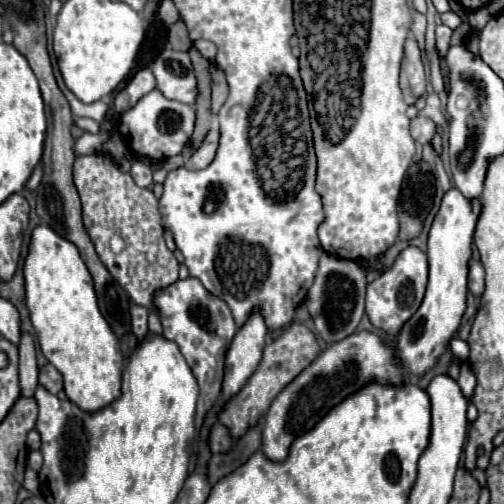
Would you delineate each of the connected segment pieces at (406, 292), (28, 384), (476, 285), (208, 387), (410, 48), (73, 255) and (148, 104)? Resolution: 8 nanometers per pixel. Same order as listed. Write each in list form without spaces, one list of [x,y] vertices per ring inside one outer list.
[[[406,247],[392,267],[384,271],[378,279],[368,283],[366,287],[366,315],[370,323],[376,329],[382,329],[386,335],[396,337],[402,329],[402,325],[416,313],[416,309],[422,303],[422,295],[428,281],[428,261],[426,253],[422,253],[418,247]]]
[[[22,333],[22,341],[18,349],[20,349],[20,365],[18,365],[20,395],[32,397],[38,385],[38,367],[36,367],[36,355],[34,355],[34,341],[28,333]]]
[[[470,261],[470,273],[468,273],[468,291],[474,297],[480,297],[484,291],[484,267],[480,261]]]
[[[188,277],[186,281],[176,281],[174,285],[162,289],[154,297],[154,305],[160,309],[160,321],[164,327],[164,337],[168,341],[174,341],[180,347],[180,353],[184,355],[186,363],[190,365],[198,387],[198,407],[196,407],[196,431],[202,429],[204,417],[212,411],[212,407],[218,403],[218,397],[222,393],[222,377],[224,377],[224,357],[230,347],[230,341],[236,333],[236,323],[232,319],[232,313],[228,305],[208,293],[202,283],[194,277]]]
[[[408,37],[404,43],[400,89],[402,89],[406,105],[416,103],[416,99],[426,93],[426,73],[424,73],[424,65],[422,65],[422,51],[414,37]]]
[[[38,225],[32,231],[24,261],[24,289],[40,349],[62,373],[68,399],[84,411],[98,411],[110,405],[120,395],[122,381],[118,339],[98,309],[94,283],[80,251],[48,225]]]
[[[154,89],[148,95],[144,95],[130,111],[126,111],[122,115],[120,133],[122,133],[124,141],[130,145],[130,149],[136,151],[138,155],[144,155],[144,157],[150,157],[156,161],[164,161],[182,151],[182,147],[186,145],[186,141],[192,135],[194,117],[196,117],[194,107],[180,103],[180,101],[166,99],[160,91]]]

